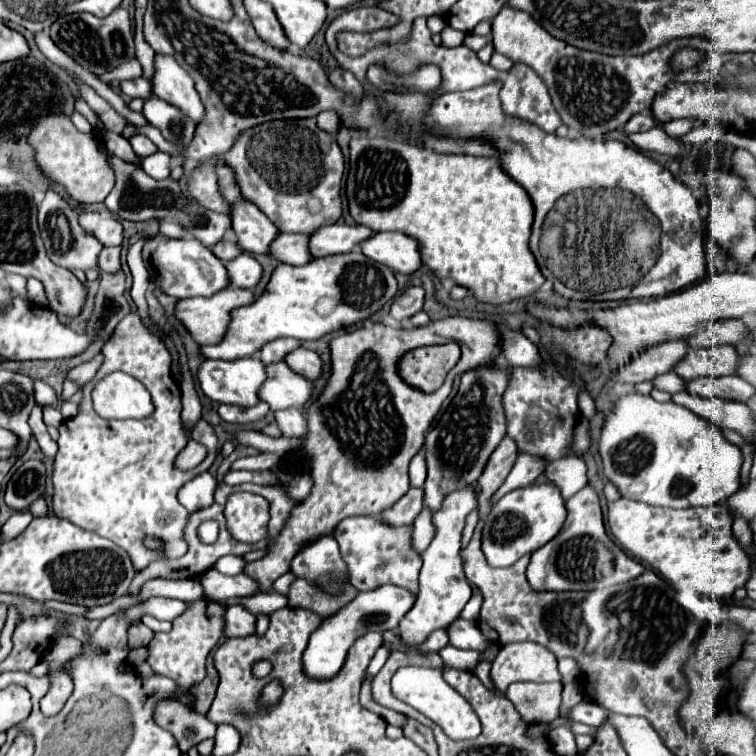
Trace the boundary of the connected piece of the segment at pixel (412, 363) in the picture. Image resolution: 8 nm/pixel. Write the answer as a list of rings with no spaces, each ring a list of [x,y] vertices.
[[[455,342],[443,346],[423,346],[415,348],[399,360],[399,376],[409,386],[415,386],[423,392],[435,392],[447,372],[459,360],[459,346]]]

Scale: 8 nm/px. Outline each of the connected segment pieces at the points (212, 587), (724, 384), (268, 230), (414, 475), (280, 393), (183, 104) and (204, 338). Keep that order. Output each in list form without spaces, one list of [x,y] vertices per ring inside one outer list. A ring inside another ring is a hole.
[[[215,568],[207,570],[207,574],[203,574],[199,582],[203,584],[205,594],[213,600],[227,600],[233,596],[251,596],[257,592],[257,584],[249,576],[245,574],[225,576],[225,574],[219,574]]]
[[[723,376],[723,378],[697,378],[687,382],[687,392],[703,398],[723,398],[735,402],[747,402],[755,394],[755,388],[745,382],[741,376]]]
[[[223,162],[217,164],[217,180],[221,196],[231,206],[229,216],[237,236],[237,244],[247,252],[269,254],[269,244],[279,234],[279,230],[253,202],[243,200],[243,196],[239,194],[239,186],[235,182],[235,172]]]
[[[423,448],[413,456],[411,466],[409,466],[409,478],[411,478],[411,486],[423,486],[425,476],[427,476],[427,464],[423,462]]]
[[[273,362],[267,366],[267,382],[259,390],[259,398],[271,406],[271,410],[283,410],[289,406],[303,406],[311,396],[311,382],[293,372],[285,362]]]
[[[155,56],[153,88],[155,96],[183,110],[197,126],[203,122],[203,102],[193,80],[187,78],[187,72],[171,56]]]
[[[223,288],[209,298],[187,298],[175,304],[173,316],[199,344],[217,344],[227,328],[229,312],[237,306],[253,302],[251,290]]]

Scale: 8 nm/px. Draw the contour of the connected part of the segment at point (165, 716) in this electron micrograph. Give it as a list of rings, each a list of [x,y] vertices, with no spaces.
[[[169,698],[157,702],[153,718],[161,728],[167,728],[175,736],[183,754],[193,744],[199,744],[205,738],[213,738],[217,730],[217,724],[213,724],[205,714],[189,710]]]

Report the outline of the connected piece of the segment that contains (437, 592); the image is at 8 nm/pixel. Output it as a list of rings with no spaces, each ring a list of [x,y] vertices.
[[[467,484],[461,490],[455,490],[447,494],[443,500],[443,506],[433,514],[433,526],[435,526],[435,538],[423,552],[423,568],[419,576],[419,594],[415,600],[415,606],[403,616],[399,622],[399,636],[407,644],[419,644],[423,642],[433,630],[445,628],[451,624],[467,600],[471,598],[471,586],[463,572],[463,562],[459,556],[461,550],[461,538],[467,516],[477,508],[477,492],[475,484]]]

